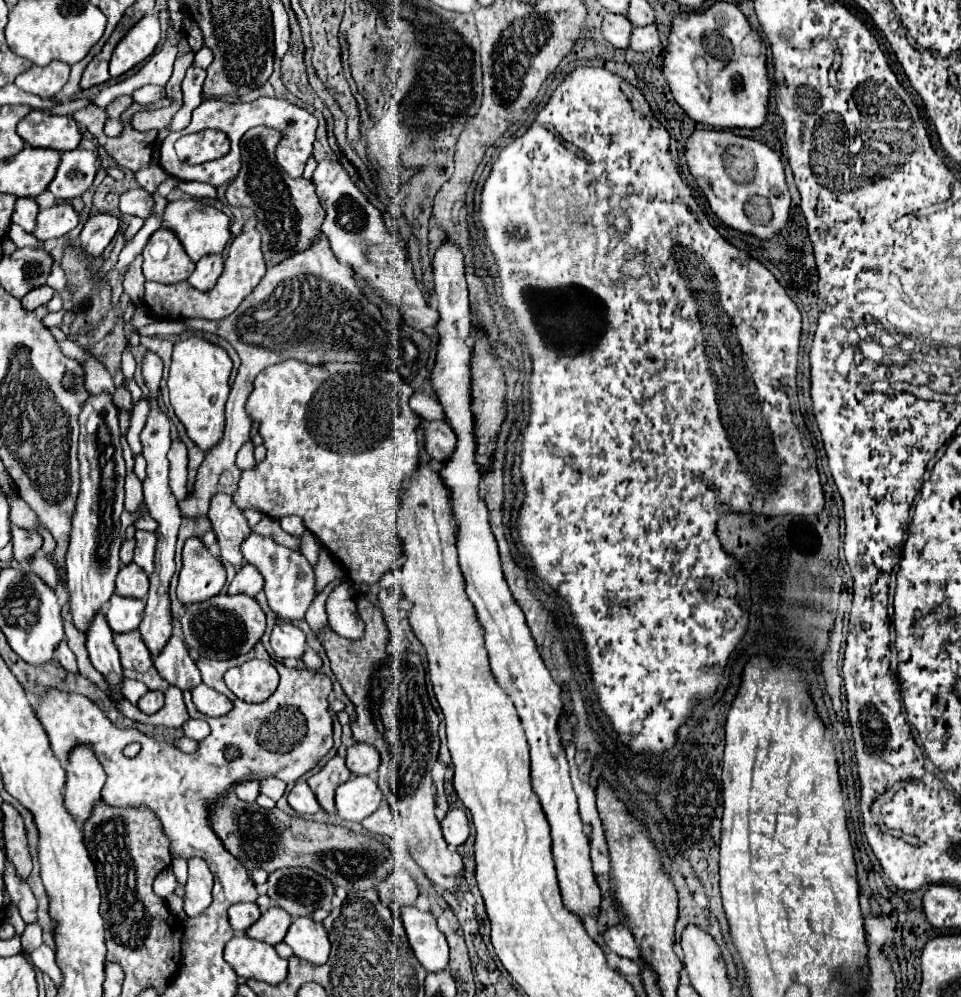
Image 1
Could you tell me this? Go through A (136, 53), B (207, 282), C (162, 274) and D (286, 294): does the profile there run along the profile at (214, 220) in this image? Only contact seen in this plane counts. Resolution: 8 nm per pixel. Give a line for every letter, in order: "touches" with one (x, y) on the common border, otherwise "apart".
A: apart
B: touches (208, 254)
C: touches (180, 243)
D: apart

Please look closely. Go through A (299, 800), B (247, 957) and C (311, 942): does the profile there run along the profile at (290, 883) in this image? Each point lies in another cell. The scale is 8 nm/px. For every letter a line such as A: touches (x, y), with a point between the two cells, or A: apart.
A: apart
B: apart
C: touches (300, 916)

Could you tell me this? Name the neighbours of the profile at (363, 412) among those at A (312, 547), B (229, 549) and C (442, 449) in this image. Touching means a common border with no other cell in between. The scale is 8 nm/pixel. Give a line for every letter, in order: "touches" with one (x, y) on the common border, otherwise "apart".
A: touches (316, 537)
B: touches (235, 505)
C: touches (419, 432)

